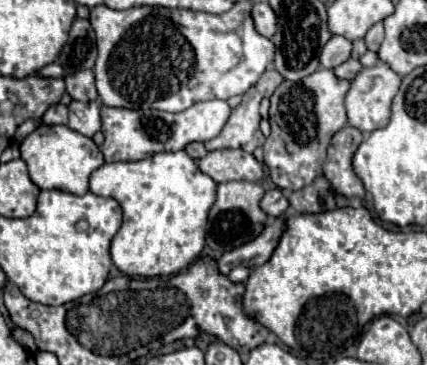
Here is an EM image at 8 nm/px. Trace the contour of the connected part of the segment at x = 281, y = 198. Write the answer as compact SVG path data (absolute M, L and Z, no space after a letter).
M271 189L271 191L267 191L265 197L261 199L261 207L263 207L263 211L265 211L267 215L279 217L279 215L283 215L283 213L289 209L289 201L287 201L287 197L283 195L281 189Z

